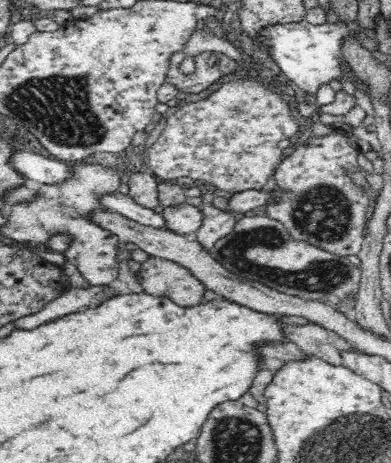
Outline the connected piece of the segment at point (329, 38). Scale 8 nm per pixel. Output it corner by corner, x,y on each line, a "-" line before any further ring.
302,20
296,23
266,26
257,35
257,41
265,43
269,47
270,59
276,63
289,80
307,95
314,95
321,85
330,85
332,80
341,81
343,78
340,61
345,60
345,57
341,54
341,45
348,36
356,37
341,21
310,24
306,20

